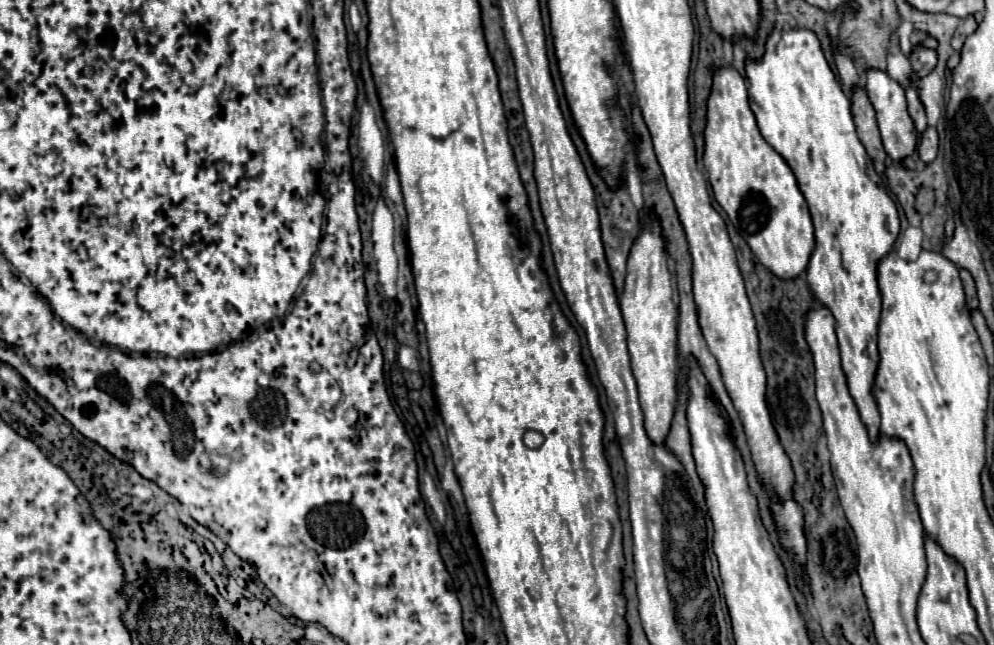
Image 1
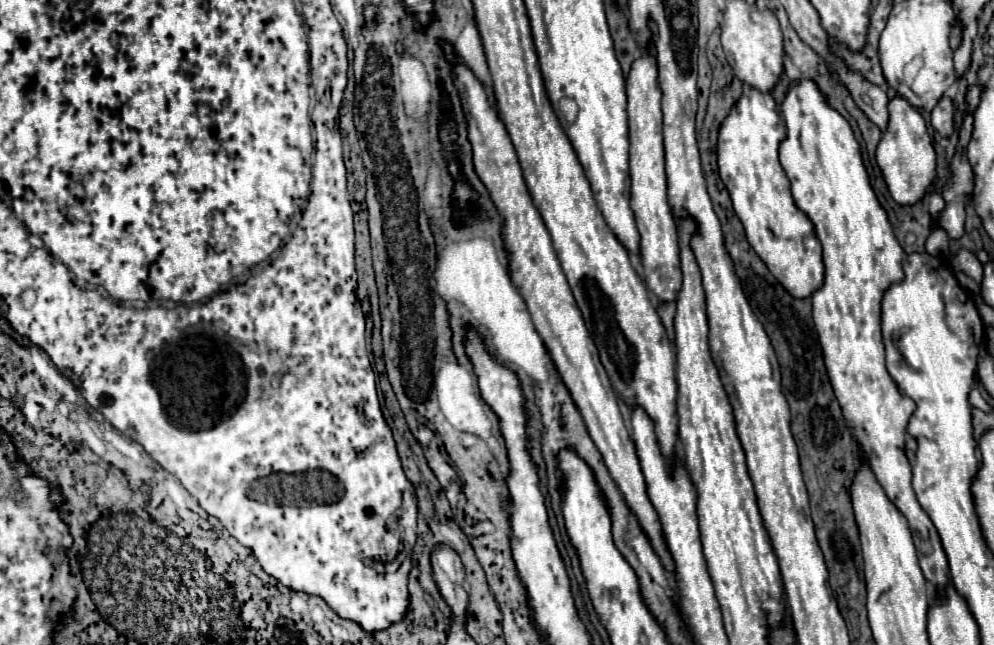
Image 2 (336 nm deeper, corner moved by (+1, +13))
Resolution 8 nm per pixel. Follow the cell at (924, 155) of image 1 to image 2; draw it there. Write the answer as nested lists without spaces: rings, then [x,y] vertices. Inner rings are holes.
[[[942,98],[936,108],[932,110],[932,120],[930,120],[932,128],[940,134],[940,136],[950,136],[952,134],[952,124],[954,124],[954,104],[950,98]]]

